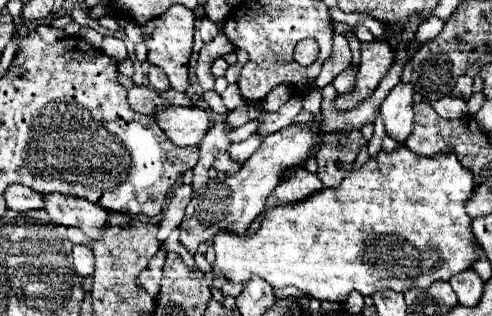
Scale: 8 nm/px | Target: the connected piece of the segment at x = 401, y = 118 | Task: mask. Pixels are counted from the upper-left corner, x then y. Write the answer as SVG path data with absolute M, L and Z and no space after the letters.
M397 84L381 106L385 132L397 144L405 144L413 132L413 94L411 84Z

